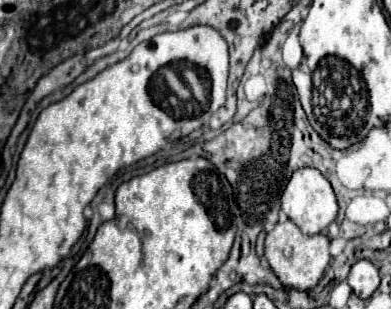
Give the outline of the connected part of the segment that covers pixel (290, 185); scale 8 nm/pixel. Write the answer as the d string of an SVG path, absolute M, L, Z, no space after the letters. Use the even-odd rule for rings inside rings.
M301 168L293 172L291 180L285 186L285 192L281 196L281 210L301 228L303 234L319 234L337 218L339 206L329 180L315 168Z

